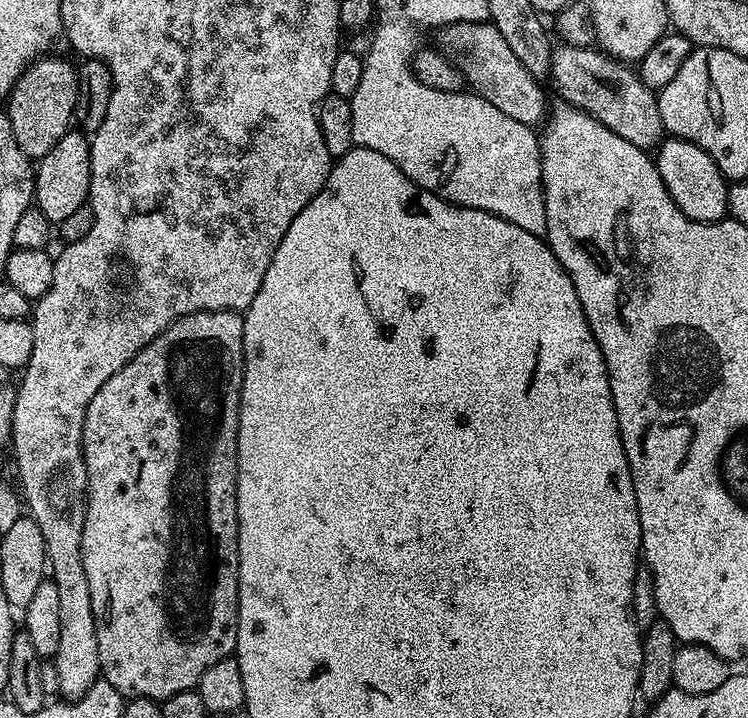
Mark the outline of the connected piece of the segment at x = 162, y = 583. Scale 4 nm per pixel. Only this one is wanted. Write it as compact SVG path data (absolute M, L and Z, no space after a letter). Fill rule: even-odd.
M195 312L195 313L194 313L194 314L190 314L190 315L189 315L189 316L183 316L183 318L182 318L182 319L181 319L181 320L175 320L175 321L174 321L174 323L173 323L173 324L171 324L171 325L170 325L170 327L168 327L168 328L167 328L167 329L166 329L166 330L162 330L162 334L158 334L158 335L157 335L157 336L155 336L155 338L154 338L154 339L152 339L152 341L150 341L150 343L149 343L149 344L147 344L147 345L146 345L146 347L144 347L144 348L143 348L143 350L141 350L141 352L140 352L140 353L139 353L139 354L137 354L137 355L136 355L136 357L134 357L134 359L133 359L133 360L131 360L131 361L130 361L130 362L126 362L126 366L122 366L122 370L118 370L118 374L114 374L114 378L106 378L106 382L102 382L102 386L101 386L101 387L100 387L100 389L99 389L99 390L98 390L98 394L94 394L94 398L90 398L90 406L89 406L89 407L88 407L88 409L87 409L87 410L86 410L86 422L85 422L85 423L84 423L84 429L83 429L83 430L82 430L82 446L83 446L83 447L84 447L84 461L85 461L85 462L86 462L86 474L87 474L87 475L88 475L88 499L87 499L87 502L88 502L88 505L87 505L87 506L86 506L86 518L85 518L85 519L84 519L84 529L83 529L83 530L82 530L82 566L83 566L83 568L84 568L84 569L86 569L86 582L90 582L90 606L94 606L94 626L95 626L95 627L96 627L96 633L97 633L97 634L98 634L98 654L99 654L99 655L100 655L100 675L101 675L101 677L102 677L102 678L103 678L103 680L105 680L105 681L106 681L106 682L110 682L110 686L114 686L114 690L118 690L118 691L119 691L119 692L120 692L120 695L121 695L121 696L123 696L123 697L125 697L125 698L135 698L135 697L137 697L137 696L141 696L141 697L142 697L142 698L146 698L146 699L147 699L147 700L155 700L155 701L157 701L157 702L162 702L162 701L164 701L164 700L165 700L165 699L166 699L166 698L170 698L170 694L178 694L178 693L179 693L179 692L191 692L191 691L193 691L193 689L195 689L195 688L196 688L196 687L197 687L197 685L199 685L199 682L200 682L200 679L201 679L201 678L202 678L202 674L206 674L206 670L210 670L210 666L214 666L214 662L222 662L222 658L226 658L226 657L227 657L227 656L231 656L231 655L233 655L233 653L235 653L235 650L236 650L236 619L237 619L237 618L238 618L238 582L239 582L239 581L240 581L240 575L239 575L239 574L238 574L238 566L239 566L239 565L240 565L240 559L239 559L239 558L238 558L238 510L237 510L237 509L236 509L236 455L237 455L237 454L238 454L238 422L239 422L239 421L240 421L240 387L241 387L241 386L242 386L242 382L243 382L243 381L244 381L244 318L243 318L243 315L241 315L241 313L238 313L238 312Z

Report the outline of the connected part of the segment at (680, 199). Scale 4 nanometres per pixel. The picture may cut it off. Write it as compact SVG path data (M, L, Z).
M668 138L655 149L654 159L658 174L662 174L662 182L666 190L670 190L670 198L691 220L713 224L715 220L725 219L729 215L728 189L729 181L718 170L714 158L702 150L702 146L694 146L689 140Z

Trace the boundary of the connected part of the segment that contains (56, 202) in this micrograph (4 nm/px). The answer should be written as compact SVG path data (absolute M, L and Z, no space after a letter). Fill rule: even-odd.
M69 130L35 165L34 204L52 226L58 226L62 218L70 218L74 210L78 210L86 203L92 181L91 153L89 137L79 130Z

